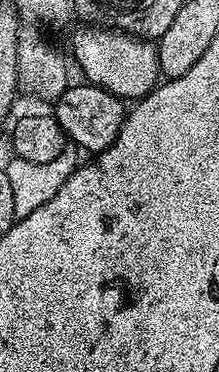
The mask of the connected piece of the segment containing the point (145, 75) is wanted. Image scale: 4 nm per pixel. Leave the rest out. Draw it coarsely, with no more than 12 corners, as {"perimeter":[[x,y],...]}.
{"perimeter":[[80,25],[71,50],[88,83],[138,100],[160,81],[159,51]]}

